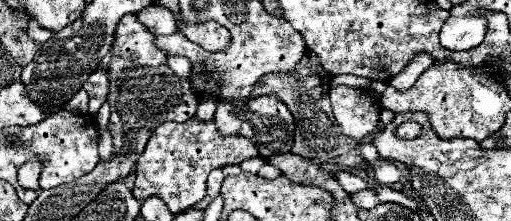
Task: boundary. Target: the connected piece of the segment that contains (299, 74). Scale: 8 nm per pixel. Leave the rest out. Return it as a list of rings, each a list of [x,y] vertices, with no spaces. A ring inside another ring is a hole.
[[[307,51],[303,59],[299,61],[299,67],[295,67],[289,73],[279,73],[279,75],[263,75],[255,87],[253,87],[253,97],[259,95],[275,95],[279,97],[293,113],[295,117],[295,143],[293,143],[293,153],[307,157],[317,163],[327,163],[333,157],[339,157],[351,149],[355,149],[355,141],[351,137],[345,137],[333,117],[331,103],[329,103],[329,79],[331,75],[319,65],[319,57],[315,53]]]

